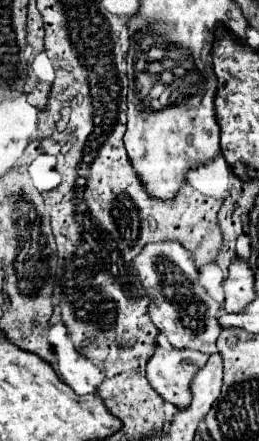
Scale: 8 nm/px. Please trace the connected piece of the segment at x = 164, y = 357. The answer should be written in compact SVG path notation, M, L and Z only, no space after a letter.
M157 347L155 357L147 363L147 381L165 401L187 409L191 405L191 381L207 359L209 355L191 349L165 351Z

